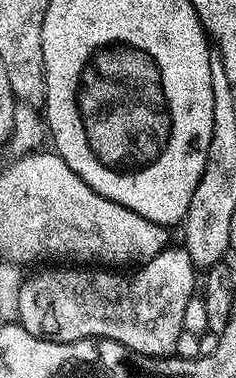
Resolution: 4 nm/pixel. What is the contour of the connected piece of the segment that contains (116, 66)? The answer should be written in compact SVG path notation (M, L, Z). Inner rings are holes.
M110 40L90 50L78 72L74 96L88 148L96 162L114 176L138 176L158 164L176 138L176 128L180 128L182 114L178 116L178 110L186 112L186 88L176 88L176 76L164 72L152 52L126 40Z

